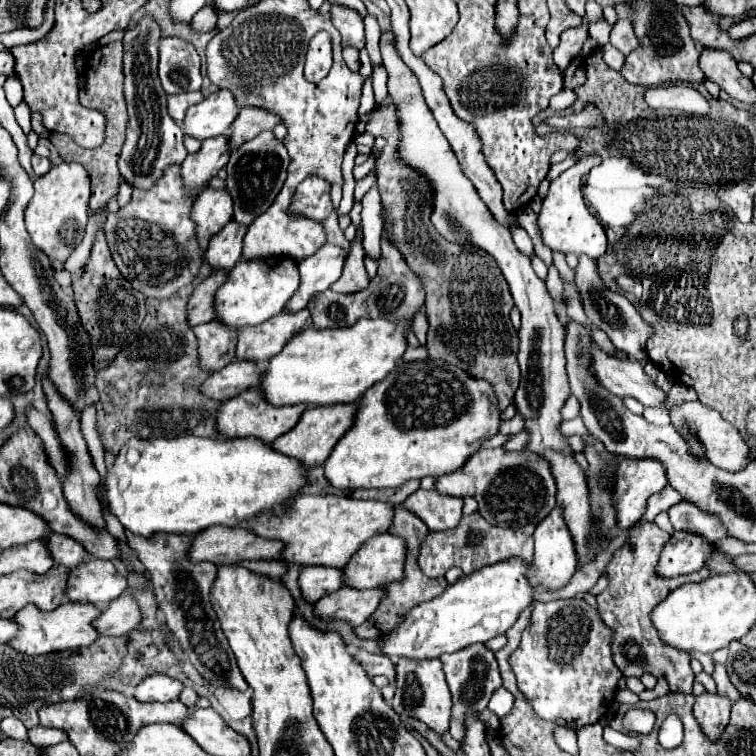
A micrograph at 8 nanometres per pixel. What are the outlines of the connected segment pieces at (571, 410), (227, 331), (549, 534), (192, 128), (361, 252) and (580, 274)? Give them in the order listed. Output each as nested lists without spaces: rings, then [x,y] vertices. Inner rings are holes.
[[[570,395],[561,409],[562,422],[571,420],[579,416],[580,404],[577,398]]]
[[[213,319],[209,323],[197,325],[193,331],[199,339],[201,367],[217,371],[235,361],[235,347],[237,347],[235,327],[229,327],[219,319]]]
[[[555,507],[535,529],[533,533],[535,539],[535,559],[531,561],[531,571],[529,571],[529,581],[537,587],[545,587],[545,589],[559,589],[563,585],[567,585],[567,581],[571,579],[571,575],[577,569],[577,551],[575,551],[575,543],[573,537],[569,533],[569,527],[563,519],[563,507]]]
[[[219,89],[201,103],[189,107],[185,115],[185,133],[201,141],[217,135],[229,135],[237,113],[239,105],[233,93]]]
[[[362,229],[357,230],[355,239],[351,243],[349,251],[349,259],[345,261],[343,267],[343,275],[331,285],[331,291],[337,293],[353,293],[353,291],[361,291],[361,287],[369,285],[369,275],[365,271],[365,249],[363,248]]]
[[[579,255],[579,265],[575,269],[575,287],[581,295],[581,303],[583,303],[587,319],[589,319],[589,325],[595,325],[601,331],[605,331],[607,337],[611,339],[611,343],[617,349],[625,351],[629,355],[629,359],[643,361],[645,359],[645,341],[651,335],[649,325],[639,317],[639,313],[625,299],[625,295],[619,295],[619,293],[615,293],[603,285],[603,281],[597,273],[597,261],[595,259],[589,259],[587,255]]]

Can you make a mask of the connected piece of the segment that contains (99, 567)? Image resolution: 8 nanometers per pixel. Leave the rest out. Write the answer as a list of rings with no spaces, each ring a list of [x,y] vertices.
[[[91,559],[69,573],[69,591],[71,601],[95,603],[99,607],[111,603],[127,589],[127,579],[117,571],[113,561]]]

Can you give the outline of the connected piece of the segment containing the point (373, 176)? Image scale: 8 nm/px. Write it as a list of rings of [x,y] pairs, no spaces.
[[[373,167],[363,179],[359,179],[355,182],[354,189],[354,199],[355,201],[361,201],[363,199],[363,195],[373,187],[377,183],[377,167]]]

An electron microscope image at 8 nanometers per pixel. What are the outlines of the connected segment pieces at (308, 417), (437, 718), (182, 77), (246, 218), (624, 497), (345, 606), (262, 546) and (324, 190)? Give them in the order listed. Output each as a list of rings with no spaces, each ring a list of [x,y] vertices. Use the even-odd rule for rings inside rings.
[[[341,403],[337,407],[321,407],[321,405],[307,407],[307,411],[301,415],[299,423],[291,431],[287,431],[285,435],[281,435],[279,439],[273,441],[273,449],[283,455],[301,459],[305,463],[305,467],[321,465],[331,455],[333,447],[345,435],[345,431],[349,431],[349,427],[353,427],[355,415],[357,415],[357,403]]]
[[[399,659],[397,663],[397,691],[393,697],[393,707],[409,717],[415,717],[427,723],[439,735],[449,729],[449,711],[451,695],[445,683],[443,665],[439,659]]]
[[[161,37],[159,57],[159,77],[169,95],[201,89],[199,53],[193,43],[181,37]]]
[[[263,131],[255,139],[243,143],[233,151],[227,163],[227,191],[233,197],[233,219],[249,225],[255,217],[259,217],[281,191],[289,167],[289,155],[285,145],[275,139],[273,131]]]
[[[621,457],[619,469],[617,469],[617,483],[615,483],[615,503],[617,503],[617,521],[619,529],[627,529],[635,525],[643,513],[647,511],[647,501],[655,493],[661,493],[669,485],[665,465],[657,459],[631,459],[631,457]]]
[[[343,585],[331,595],[325,595],[315,603],[315,613],[323,619],[345,619],[349,623],[361,625],[367,621],[375,609],[379,607],[381,599],[385,599],[385,589],[355,589]]]
[[[209,527],[209,529],[201,531],[201,535],[195,535],[189,557],[195,563],[209,561],[209,563],[215,563],[215,565],[227,565],[227,563],[239,563],[239,561],[277,559],[283,553],[283,549],[285,549],[283,541],[259,537],[251,529],[245,529],[245,527]]]
[[[307,177],[295,191],[291,211],[307,215],[315,221],[323,221],[331,211],[331,195],[329,195],[329,183],[319,177]]]

